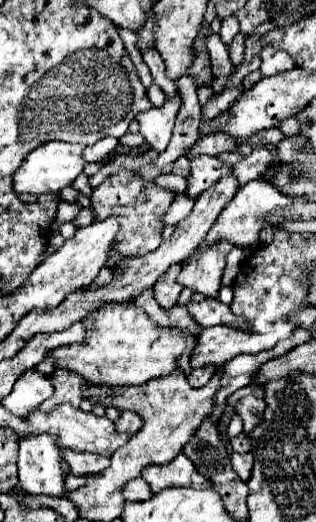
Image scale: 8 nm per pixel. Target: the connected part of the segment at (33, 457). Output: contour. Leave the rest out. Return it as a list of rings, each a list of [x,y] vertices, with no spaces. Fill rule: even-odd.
[[[44,433],[41,435],[24,435],[18,439],[18,473],[20,487],[30,495],[52,495],[64,497],[64,473],[60,467],[62,449],[57,445],[56,436]]]

